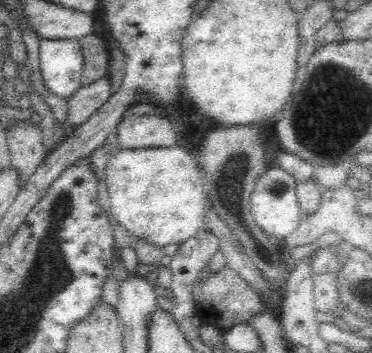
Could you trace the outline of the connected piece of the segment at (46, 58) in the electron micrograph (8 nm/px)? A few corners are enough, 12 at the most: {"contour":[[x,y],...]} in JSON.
{"contour":[[39,41],[50,93],[69,98],[81,85],[84,47]]}

